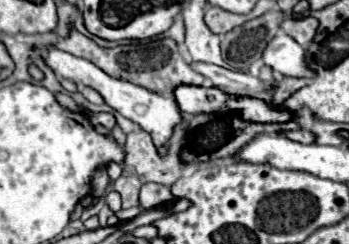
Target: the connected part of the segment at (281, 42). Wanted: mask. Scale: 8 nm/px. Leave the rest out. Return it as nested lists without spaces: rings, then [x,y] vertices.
[[[282,34],[276,36],[270,46],[264,50],[262,62],[270,66],[274,72],[280,72],[284,76],[314,76],[316,70],[312,70],[306,62],[306,48],[300,46],[292,36]]]

